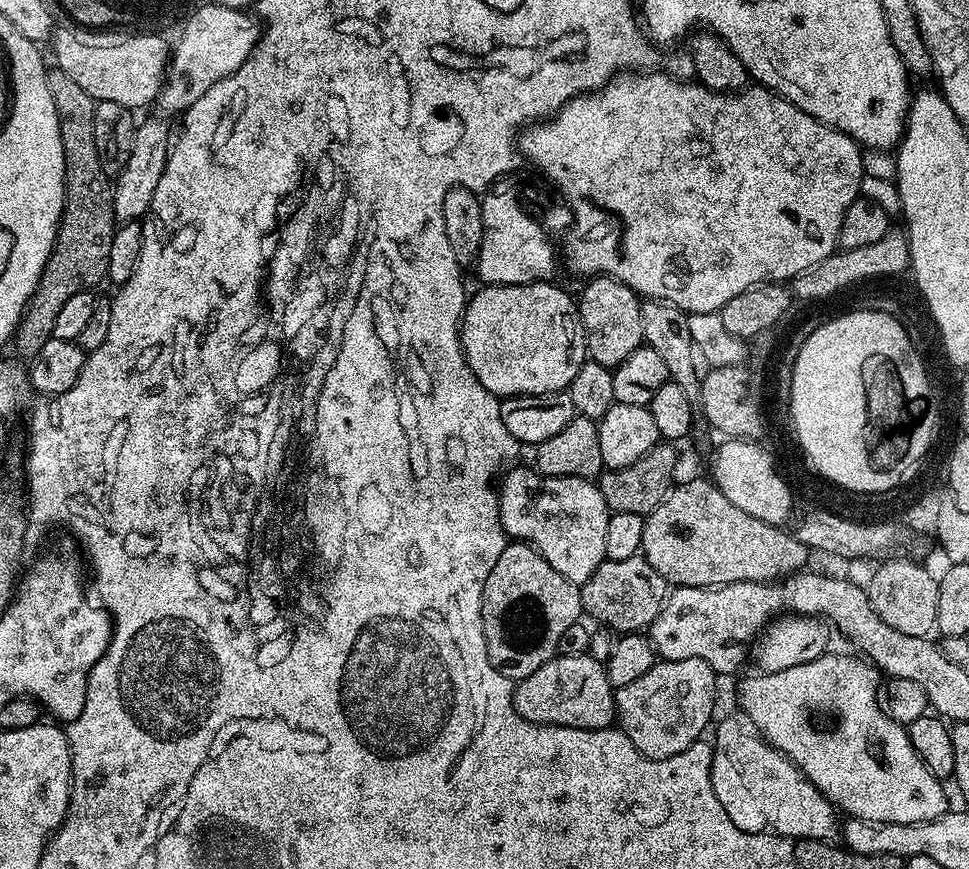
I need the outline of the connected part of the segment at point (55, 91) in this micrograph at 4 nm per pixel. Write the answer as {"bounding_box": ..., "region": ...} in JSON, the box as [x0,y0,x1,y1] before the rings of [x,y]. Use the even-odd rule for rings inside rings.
{"bounding_box":[14,67,118,362],"region":[[[53,67],[48,74],[50,94],[54,98],[54,110],[58,114],[58,130],[62,138],[62,154],[64,155],[64,216],[58,226],[56,241],[52,247],[50,258],[42,270],[42,278],[38,282],[36,292],[30,298],[30,302],[24,308],[24,317],[16,325],[14,345],[20,356],[25,356],[25,361],[31,362],[46,342],[54,338],[54,321],[58,319],[58,313],[63,304],[74,294],[91,292],[97,286],[105,283],[108,267],[110,266],[110,242],[114,242],[114,234],[118,227],[118,221],[114,214],[114,187],[113,177],[108,176],[98,160],[98,146],[94,146],[94,110],[97,101],[92,99],[70,74],[66,74],[61,68]]]}

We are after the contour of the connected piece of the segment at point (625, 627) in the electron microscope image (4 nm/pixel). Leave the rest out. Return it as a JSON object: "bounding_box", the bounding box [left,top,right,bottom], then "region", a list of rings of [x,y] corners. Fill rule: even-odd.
{"bounding_box":[579,554,670,634],"region":[[[637,554],[618,560],[606,558],[579,589],[587,615],[606,624],[607,629],[616,630],[615,633],[627,634],[651,627],[667,600],[670,585],[642,554]]]}

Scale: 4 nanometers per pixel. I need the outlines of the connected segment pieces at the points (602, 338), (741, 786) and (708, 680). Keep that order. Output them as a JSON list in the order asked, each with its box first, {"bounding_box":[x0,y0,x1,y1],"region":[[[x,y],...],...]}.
[{"bounding_box":[578,276,644,370],"region":[[[597,276],[585,284],[588,285],[581,290],[580,296],[578,292],[578,303],[587,355],[594,362],[614,370],[644,344],[641,297],[630,286],[626,286],[621,280],[613,280],[611,276]]]},{"bounding_box":[712,710,842,842],"region":[[[739,710],[733,712],[733,716],[728,716],[720,725],[718,725],[719,723],[715,725],[715,728],[717,727],[716,740],[714,739],[714,747],[712,750],[712,785],[714,786],[714,794],[718,798],[718,802],[722,802],[722,810],[726,810],[730,822],[734,822],[734,826],[738,826],[738,830],[742,830],[743,832],[767,832],[771,830],[775,835],[786,836],[793,841],[805,840],[806,838],[814,838],[815,840],[825,842],[835,841],[842,828],[841,821],[839,819],[836,821],[836,816],[838,817],[837,809],[816,789],[814,782],[810,782],[806,778],[806,774],[799,765],[784,755],[783,752],[780,752],[774,745],[768,743],[759,732],[752,729],[752,723],[748,716]]]},{"bounding_box":[615,658,718,760],"region":[[[682,658],[681,660],[660,660],[653,668],[646,670],[642,678],[634,678],[626,686],[615,689],[616,720],[621,732],[630,738],[630,742],[642,755],[651,760],[676,758],[695,740],[705,735],[704,727],[711,725],[712,711],[716,708],[716,680],[718,674],[702,658]]]}]

